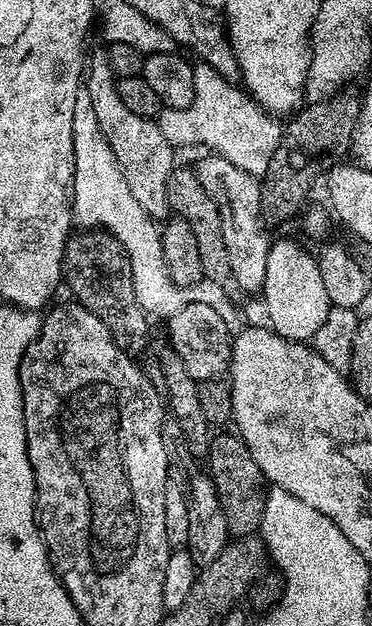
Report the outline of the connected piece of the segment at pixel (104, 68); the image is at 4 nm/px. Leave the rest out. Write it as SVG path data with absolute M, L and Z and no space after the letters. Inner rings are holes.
M99 58L99 60L93 61L92 64L90 61L89 67L85 72L85 86L89 90L89 98L93 102L93 111L96 112L97 122L101 126L101 134L105 134L105 138L117 158L117 162L122 166L123 178L127 182L133 198L137 198L137 202L141 202L141 206L151 215L152 220L156 222L166 221L169 216L167 183L169 182L169 174L172 168L176 167L177 164L176 149L166 141L164 134L162 134L158 123L154 119L141 114L133 114L133 110L128 110L125 107L125 102L121 102L121 94L117 94L116 74L109 66L106 58Z

